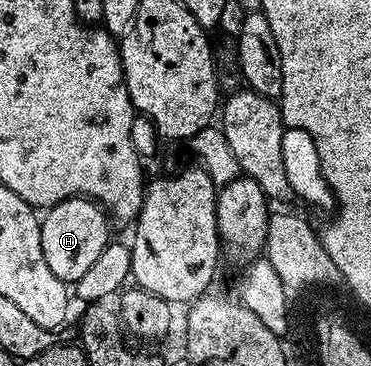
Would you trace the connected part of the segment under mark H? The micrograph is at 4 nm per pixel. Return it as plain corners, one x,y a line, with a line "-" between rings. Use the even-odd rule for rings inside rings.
69,198
49,207
41,219
40,244
44,248
44,260
55,276
67,284
75,284
88,271
100,254
112,241
111,219
105,210
89,198
-
46,214
46,218
45,218

